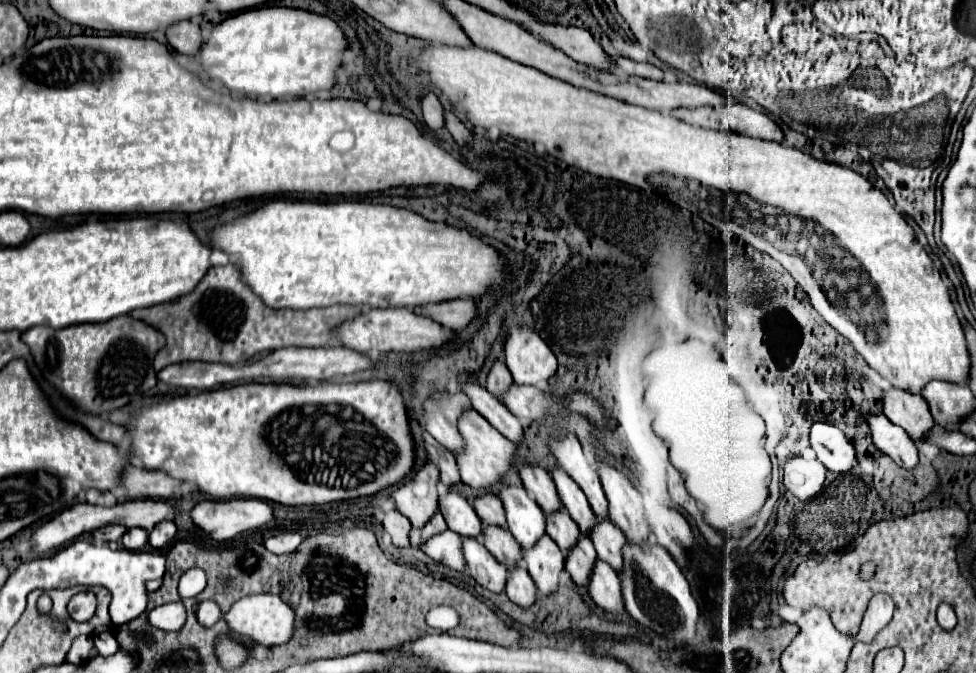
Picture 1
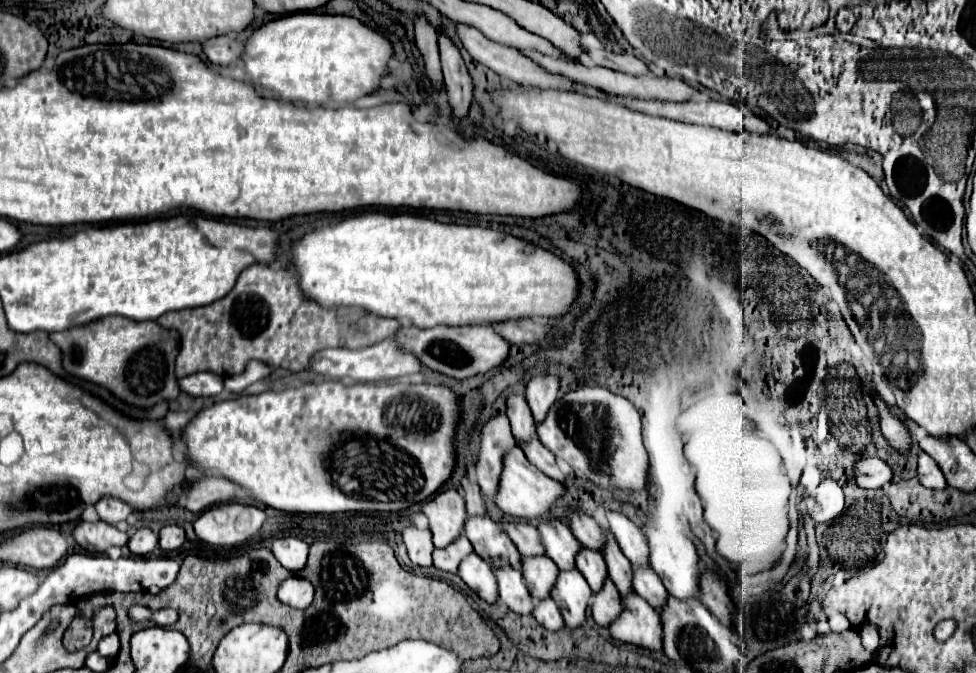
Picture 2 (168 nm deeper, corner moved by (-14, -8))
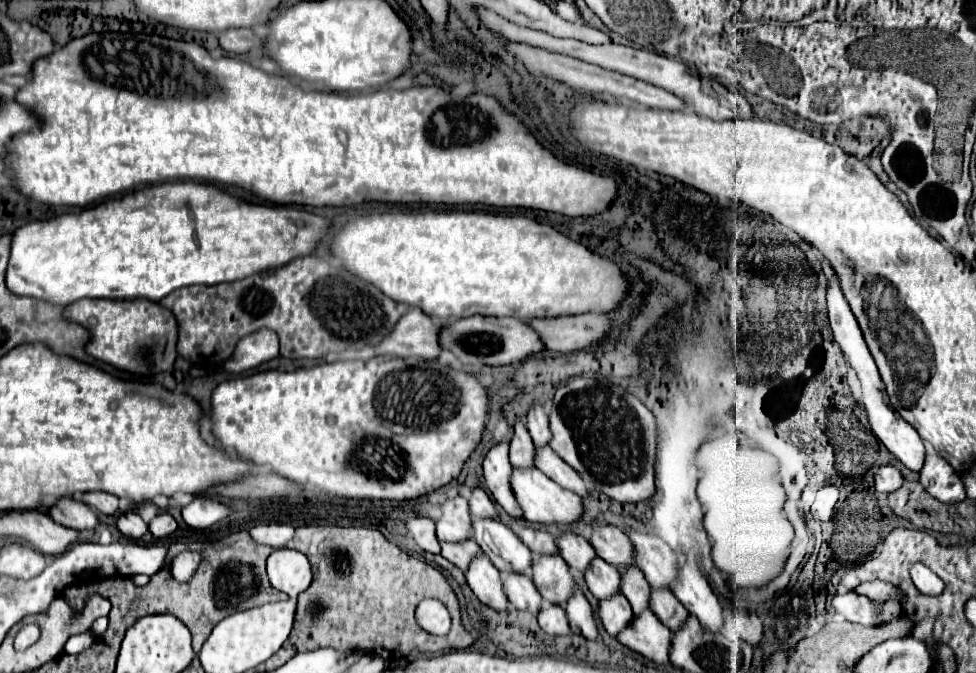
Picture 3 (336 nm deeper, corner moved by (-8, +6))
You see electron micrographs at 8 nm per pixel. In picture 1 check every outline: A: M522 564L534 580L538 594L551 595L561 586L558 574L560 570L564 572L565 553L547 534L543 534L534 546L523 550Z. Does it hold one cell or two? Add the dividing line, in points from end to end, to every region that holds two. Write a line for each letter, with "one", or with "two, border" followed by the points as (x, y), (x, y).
A: one

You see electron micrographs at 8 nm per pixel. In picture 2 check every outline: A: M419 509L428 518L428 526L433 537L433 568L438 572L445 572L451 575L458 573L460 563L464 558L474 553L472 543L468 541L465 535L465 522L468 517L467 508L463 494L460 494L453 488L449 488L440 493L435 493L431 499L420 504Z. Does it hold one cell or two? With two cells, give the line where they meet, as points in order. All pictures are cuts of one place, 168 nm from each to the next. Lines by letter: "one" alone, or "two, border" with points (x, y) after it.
A: two, border (463, 533), (450, 545), (435, 549)

